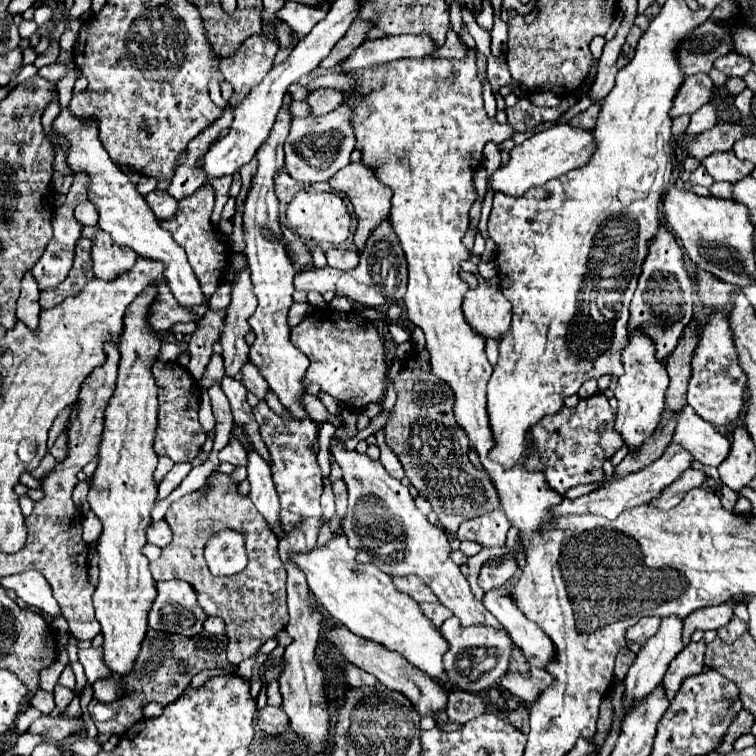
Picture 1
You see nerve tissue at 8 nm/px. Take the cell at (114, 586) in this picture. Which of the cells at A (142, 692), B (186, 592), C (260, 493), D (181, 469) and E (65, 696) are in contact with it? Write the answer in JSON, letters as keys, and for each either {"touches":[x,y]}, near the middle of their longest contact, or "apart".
{"A":{"touches":[139,648]},"B":{"touches":[151,604]},"C":"apart","D":{"touches":[157,489]},"E":"apart"}

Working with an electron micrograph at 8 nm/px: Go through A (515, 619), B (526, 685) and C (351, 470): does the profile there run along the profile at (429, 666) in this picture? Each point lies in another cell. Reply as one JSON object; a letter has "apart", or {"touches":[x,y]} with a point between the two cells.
{"A":"apart","B":"apart","C":{"touches":[365,563]}}

